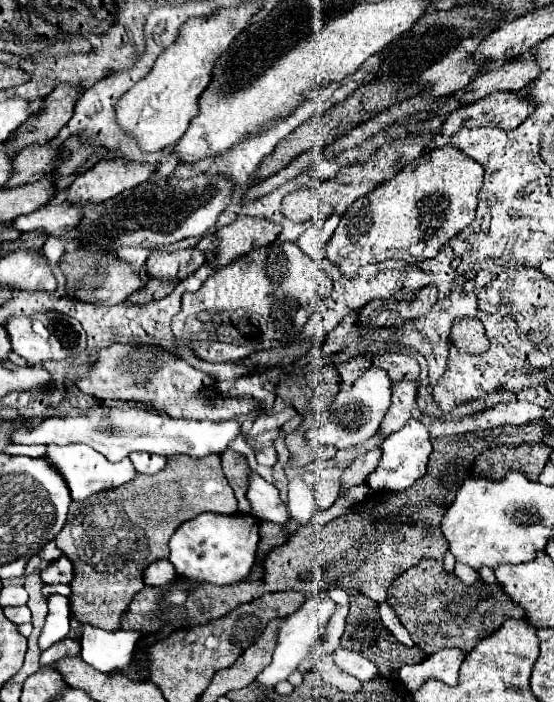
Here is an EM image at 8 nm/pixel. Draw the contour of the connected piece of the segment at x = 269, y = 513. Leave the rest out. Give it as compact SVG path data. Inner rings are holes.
M251 471L251 483L247 491L247 499L251 501L253 515L263 521L273 523L289 523L291 515L287 505L280 498L279 490L265 479L261 479L255 471Z

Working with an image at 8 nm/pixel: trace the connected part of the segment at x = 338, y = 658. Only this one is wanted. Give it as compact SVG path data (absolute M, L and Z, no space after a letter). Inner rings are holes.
M337 649L335 651L335 663L351 673L353 677L357 677L361 683L363 681L371 681L379 675L375 663L371 663L369 659L365 659L361 653L355 653L355 651L347 651L347 649Z

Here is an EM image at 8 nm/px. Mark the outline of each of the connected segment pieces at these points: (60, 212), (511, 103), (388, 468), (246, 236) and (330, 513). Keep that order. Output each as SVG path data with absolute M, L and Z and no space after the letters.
M51 203L33 211L31 215L21 215L11 221L11 227L19 233L29 231L43 231L47 237L59 237L75 229L81 219L83 207L63 207L61 203Z
M499 91L495 95L489 95L487 99L463 105L461 109L449 113L447 121L441 127L441 135L451 137L463 125L467 129L493 125L509 131L523 123L527 113L531 113L531 101L527 97L517 97L515 93Z
M411 419L401 427L399 431L391 433L383 443L381 443L381 459L375 471L367 475L365 483L373 491L403 491L411 487L415 481L427 472L429 456L433 451L430 434L419 421Z
M239 217L231 225L217 229L213 235L203 237L195 249L203 251L205 263L211 269L221 269L235 259L255 251L257 247L267 247L279 235L281 225L255 219L255 217Z
M361 483L361 485L353 485L353 487L345 489L345 491L341 491L339 497L337 497L337 503L333 503L327 511L317 513L317 515L313 517L311 523L313 523L313 525L323 525L323 523L327 523L327 521L331 521L331 519L343 515L351 505L361 503L369 493L371 493L371 489L369 489L365 483Z

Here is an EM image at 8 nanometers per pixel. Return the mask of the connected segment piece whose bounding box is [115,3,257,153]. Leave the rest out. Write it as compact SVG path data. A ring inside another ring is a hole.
M245 3L239 7L221 9L219 15L209 19L189 19L179 33L179 39L159 55L149 75L135 83L127 95L115 105L117 125L133 137L143 153L155 153L173 147L187 129L187 123L195 117L197 99L203 87L211 81L211 67L215 59L229 47L239 31L251 21L257 11L257 3Z

